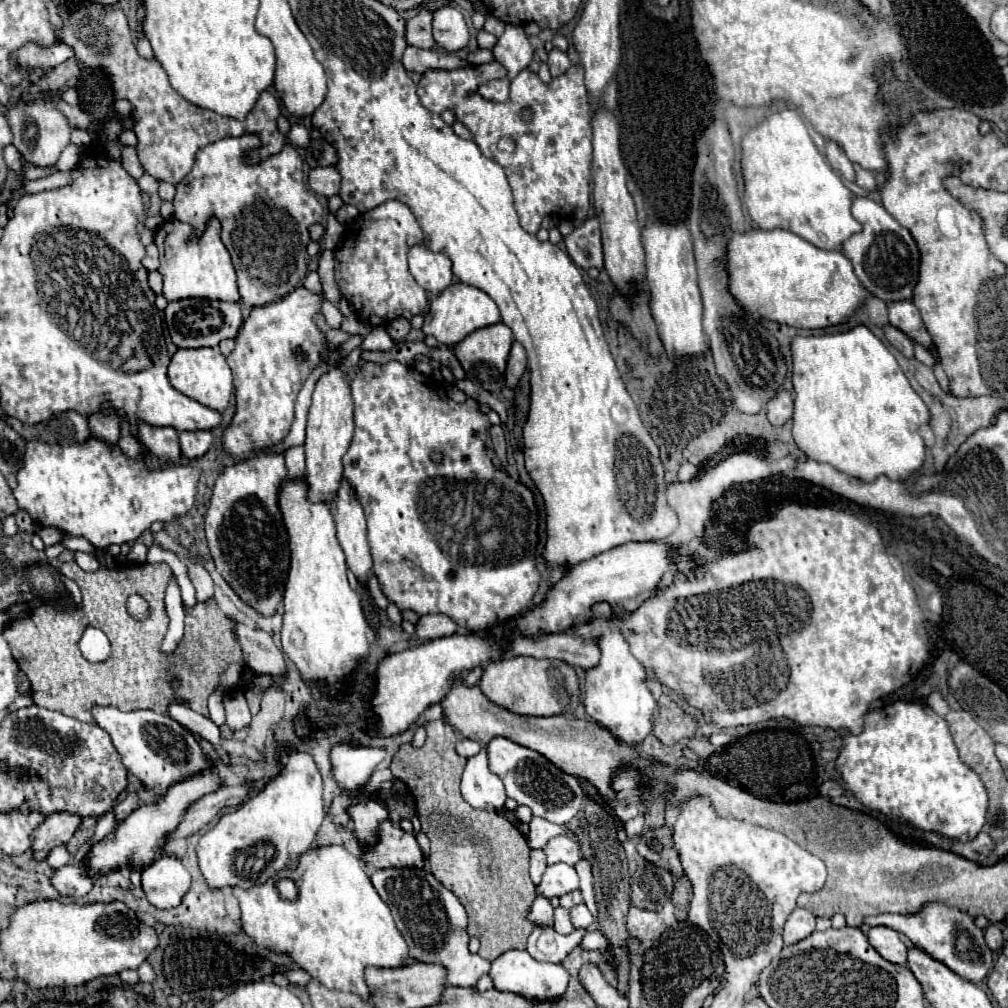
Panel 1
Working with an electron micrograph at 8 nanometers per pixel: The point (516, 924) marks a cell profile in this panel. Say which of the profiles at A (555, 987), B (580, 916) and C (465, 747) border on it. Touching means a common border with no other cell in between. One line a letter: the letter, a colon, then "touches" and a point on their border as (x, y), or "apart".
A: touches (506, 951)
B: apart
C: touches (457, 751)

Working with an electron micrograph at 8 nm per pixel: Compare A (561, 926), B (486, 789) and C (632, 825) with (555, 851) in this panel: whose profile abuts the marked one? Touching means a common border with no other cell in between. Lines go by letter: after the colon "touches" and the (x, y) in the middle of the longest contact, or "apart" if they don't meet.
A: apart
B: apart
C: apart

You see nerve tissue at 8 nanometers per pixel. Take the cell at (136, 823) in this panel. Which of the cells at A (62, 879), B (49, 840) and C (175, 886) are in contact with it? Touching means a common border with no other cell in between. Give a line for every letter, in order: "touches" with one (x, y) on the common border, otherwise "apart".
A: touches (90, 870)
B: apart
C: touches (150, 862)

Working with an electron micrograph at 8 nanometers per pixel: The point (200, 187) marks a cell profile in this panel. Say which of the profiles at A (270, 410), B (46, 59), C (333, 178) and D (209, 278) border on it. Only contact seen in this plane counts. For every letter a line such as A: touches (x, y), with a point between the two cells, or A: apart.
A: touches (275, 299)
B: apart
C: touches (309, 187)
D: touches (222, 243)

